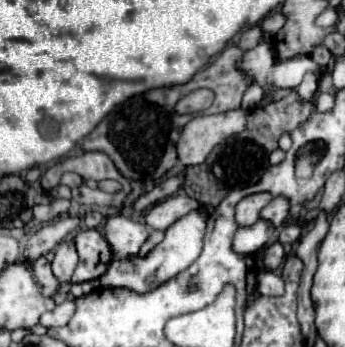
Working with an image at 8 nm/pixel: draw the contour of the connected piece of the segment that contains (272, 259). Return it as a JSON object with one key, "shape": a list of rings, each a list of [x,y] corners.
{"shape":[[[271,243],[265,251],[265,257],[263,257],[263,269],[265,271],[275,271],[277,267],[283,265],[283,259],[285,259],[285,251],[283,251],[283,245],[281,243]]]}

